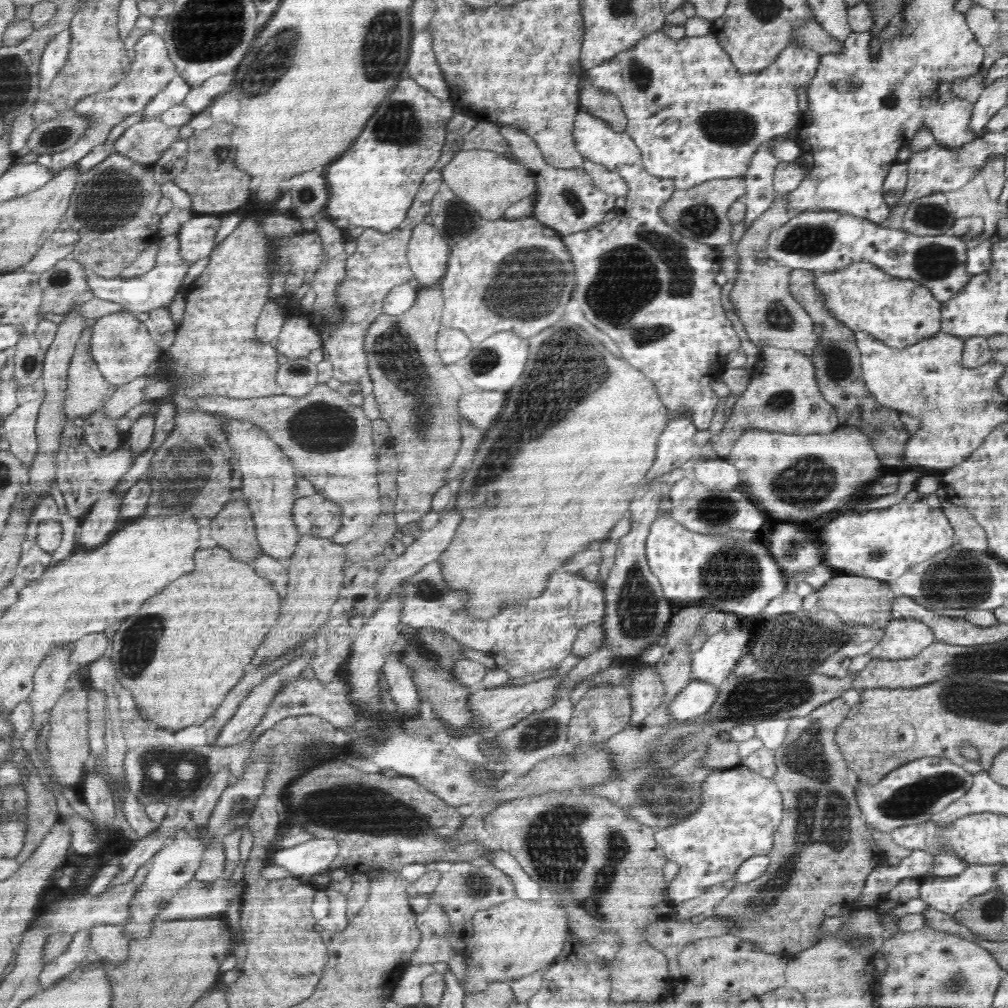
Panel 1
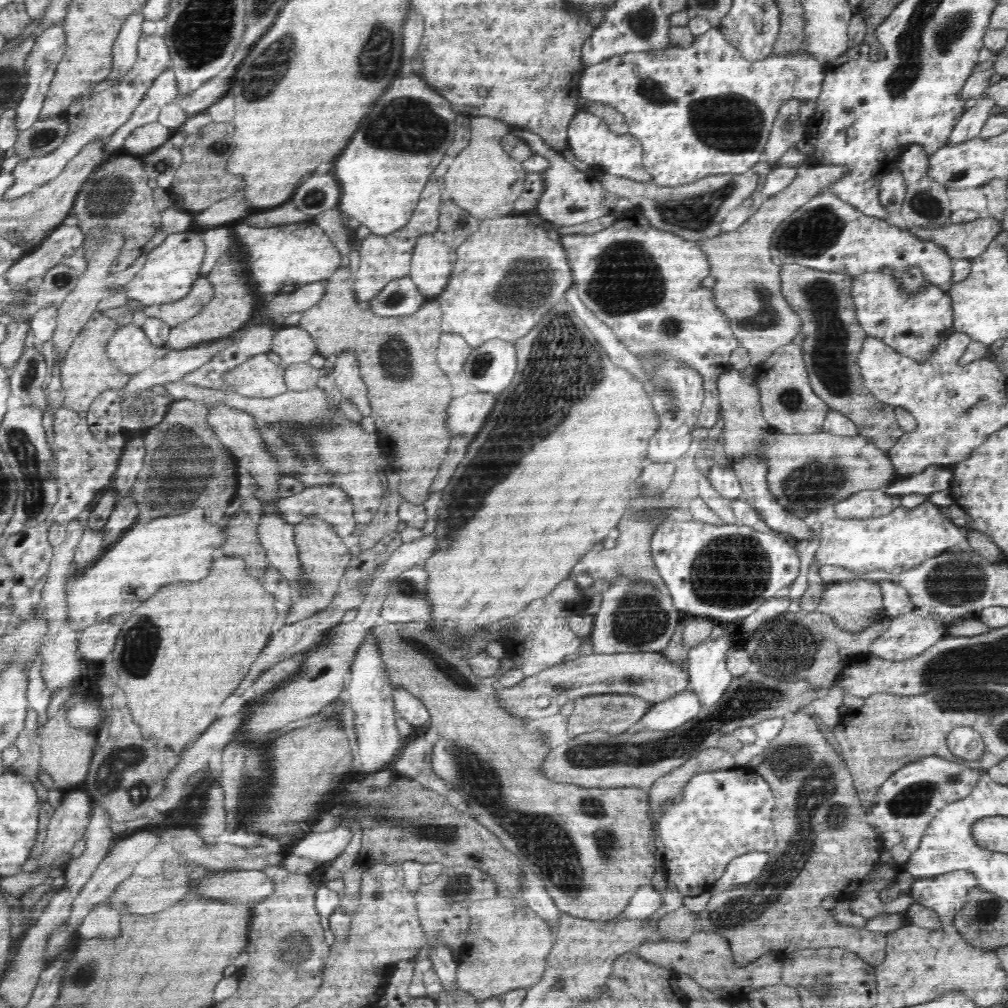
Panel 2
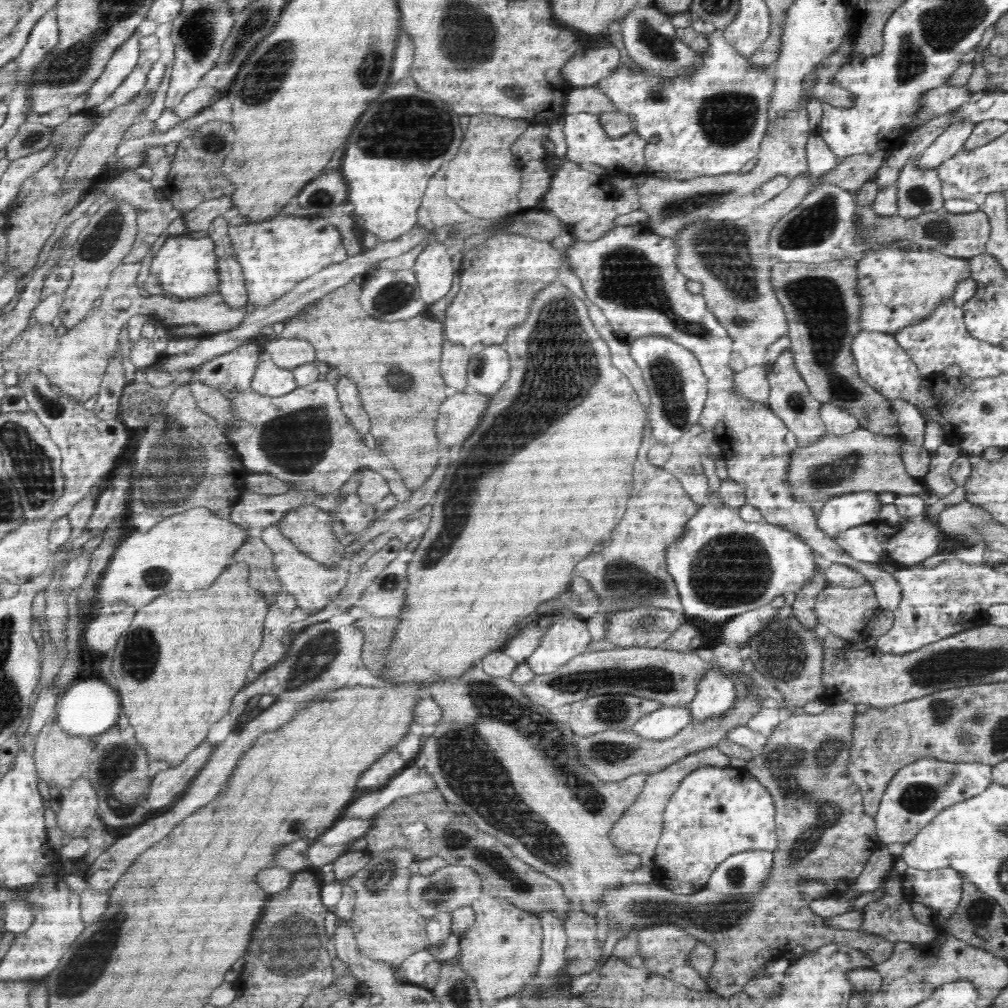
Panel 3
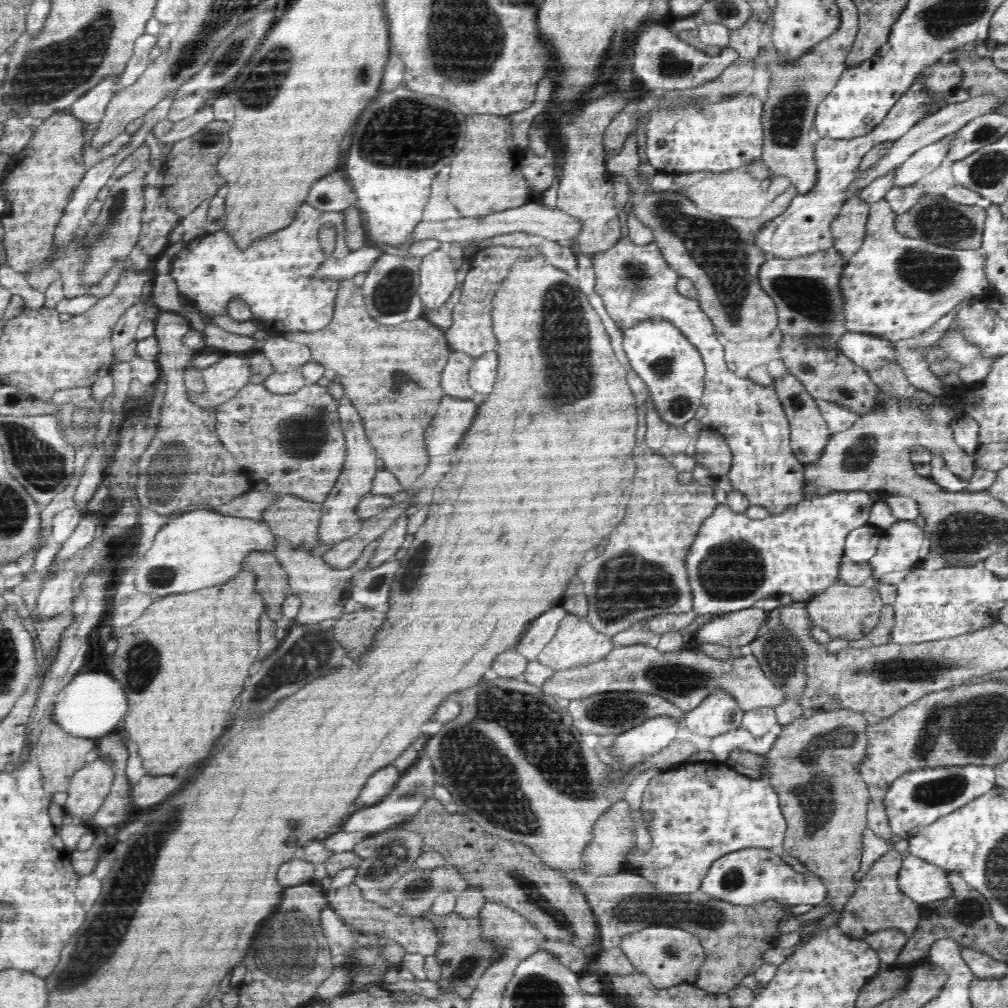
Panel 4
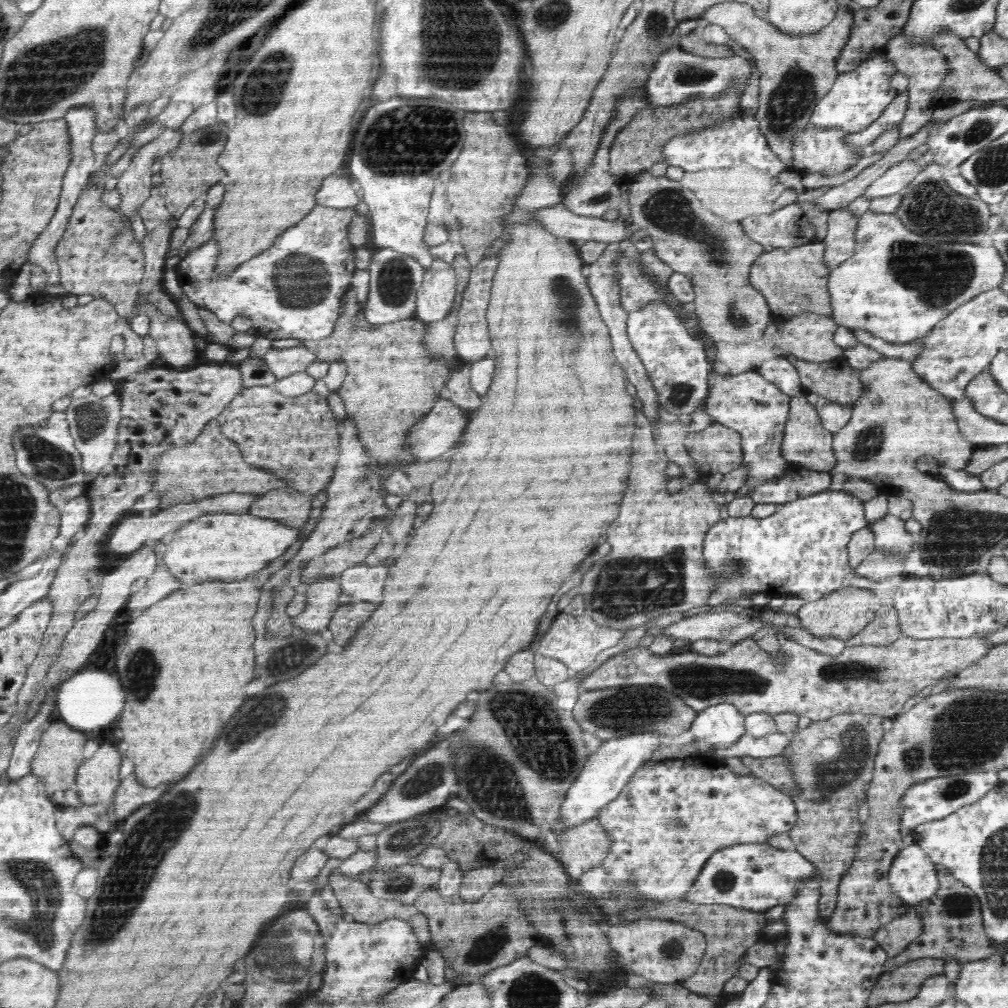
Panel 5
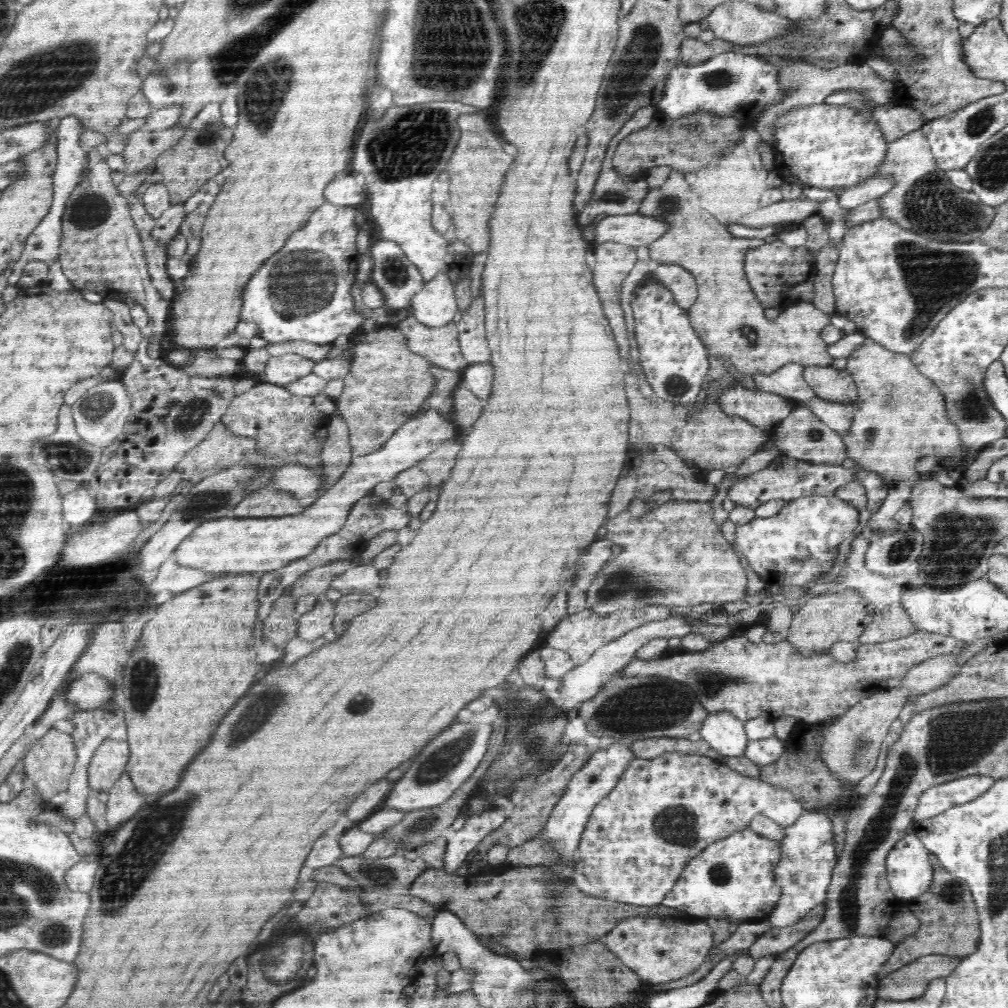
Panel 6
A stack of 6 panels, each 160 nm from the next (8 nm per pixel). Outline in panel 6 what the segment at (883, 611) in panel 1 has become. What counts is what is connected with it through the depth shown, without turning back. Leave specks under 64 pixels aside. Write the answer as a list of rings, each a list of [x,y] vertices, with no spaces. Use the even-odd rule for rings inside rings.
[[[844,588],[843,592],[821,594],[811,599],[804,599],[798,612],[793,614],[786,640],[798,649],[798,653],[810,656],[814,653],[828,653],[830,646],[836,643],[857,640],[862,631],[872,622],[876,605],[864,599],[854,589]]]

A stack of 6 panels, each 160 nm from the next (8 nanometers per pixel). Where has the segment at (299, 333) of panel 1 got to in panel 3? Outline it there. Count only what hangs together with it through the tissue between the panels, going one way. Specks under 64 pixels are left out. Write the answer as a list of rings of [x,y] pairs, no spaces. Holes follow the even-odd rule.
[[[273,336],[262,346],[265,352],[270,353],[274,364],[280,368],[293,369],[316,360],[315,349],[306,340]]]

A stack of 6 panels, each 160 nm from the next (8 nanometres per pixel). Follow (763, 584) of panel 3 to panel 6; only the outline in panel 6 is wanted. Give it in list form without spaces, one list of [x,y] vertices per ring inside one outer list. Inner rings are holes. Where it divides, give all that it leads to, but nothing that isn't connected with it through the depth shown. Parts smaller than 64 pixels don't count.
[[[836,495],[803,496],[787,501],[776,516],[755,516],[750,522],[737,525],[731,545],[735,554],[744,556],[748,568],[756,572],[765,584],[812,588],[818,578],[834,566],[838,545],[850,538],[858,528],[858,512],[858,509]],[[801,545],[809,552],[810,556],[806,560],[797,560]]]

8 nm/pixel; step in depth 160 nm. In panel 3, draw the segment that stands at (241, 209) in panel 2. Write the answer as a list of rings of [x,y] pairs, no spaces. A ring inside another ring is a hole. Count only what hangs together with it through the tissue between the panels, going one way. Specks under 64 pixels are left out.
[[[216,198],[205,200],[194,210],[188,211],[182,217],[190,232],[202,232],[214,222],[218,216],[224,216],[232,210],[232,198]]]

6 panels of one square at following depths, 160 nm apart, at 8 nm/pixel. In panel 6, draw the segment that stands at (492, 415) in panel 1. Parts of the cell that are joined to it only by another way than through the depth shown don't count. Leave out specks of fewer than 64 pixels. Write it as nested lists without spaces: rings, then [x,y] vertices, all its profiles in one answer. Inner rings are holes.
[[[436,408],[429,409],[416,418],[410,418],[376,452],[354,456],[346,472],[332,488],[318,493],[314,499],[307,502],[306,512],[268,518],[205,520],[176,547],[176,562],[180,566],[198,568],[210,574],[263,574],[278,570],[304,556],[310,556],[323,538],[342,528],[352,505],[372,492],[378,482],[392,481],[399,472],[416,465],[430,452],[434,452],[442,440],[452,440],[456,436],[456,424],[452,420],[445,420]]]

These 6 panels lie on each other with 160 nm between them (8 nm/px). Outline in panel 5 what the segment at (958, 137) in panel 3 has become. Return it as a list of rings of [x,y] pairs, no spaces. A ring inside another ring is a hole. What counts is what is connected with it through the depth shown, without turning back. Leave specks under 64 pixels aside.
[[[927,150],[921,157],[917,159],[906,159],[900,164],[890,167],[880,176],[876,178],[866,190],[864,190],[864,197],[880,198],[883,196],[892,196],[900,193],[903,188],[906,188],[918,172],[922,172],[922,168],[928,168],[928,164],[934,163],[934,155],[932,151]]]

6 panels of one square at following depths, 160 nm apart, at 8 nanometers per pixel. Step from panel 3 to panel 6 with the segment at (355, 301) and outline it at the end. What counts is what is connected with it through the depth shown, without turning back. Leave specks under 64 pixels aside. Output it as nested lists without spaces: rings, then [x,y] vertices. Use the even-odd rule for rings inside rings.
[[[386,326],[381,330],[382,333],[380,330],[368,334],[364,332],[366,338],[363,342],[351,338],[354,341],[354,358],[352,370],[346,376],[350,380],[346,380],[342,396],[334,400],[336,412],[348,425],[351,450],[355,456],[382,448],[434,390],[431,362],[423,356],[412,354],[402,331],[395,326]]]

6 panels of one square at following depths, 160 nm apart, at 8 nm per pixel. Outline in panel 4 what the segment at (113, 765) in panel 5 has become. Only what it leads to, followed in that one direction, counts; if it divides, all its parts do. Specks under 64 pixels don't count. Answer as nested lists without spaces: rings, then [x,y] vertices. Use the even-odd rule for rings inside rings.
[[[98,758],[72,776],[68,800],[62,807],[76,824],[90,824],[94,814],[109,796],[114,784],[114,769],[108,761]]]

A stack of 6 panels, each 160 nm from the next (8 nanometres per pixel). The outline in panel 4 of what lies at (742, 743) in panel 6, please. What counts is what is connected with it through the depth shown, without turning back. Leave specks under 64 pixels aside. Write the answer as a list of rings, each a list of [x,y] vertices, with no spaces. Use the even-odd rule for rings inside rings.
[[[718,689],[709,694],[696,708],[687,711],[682,723],[694,734],[715,737],[740,727],[744,713],[745,710],[740,708],[732,695]]]

